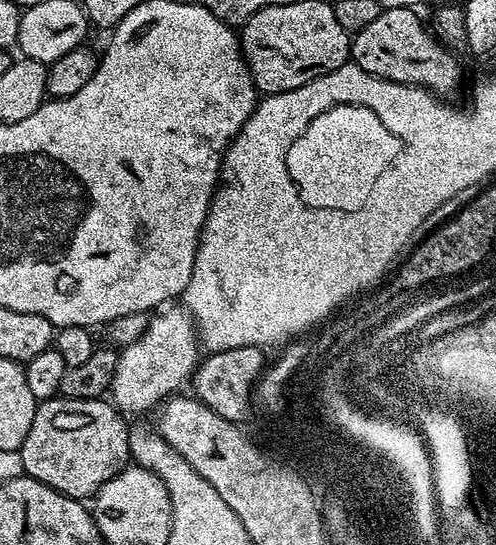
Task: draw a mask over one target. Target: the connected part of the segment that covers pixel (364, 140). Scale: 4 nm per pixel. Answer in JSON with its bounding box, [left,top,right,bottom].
[289,98,391,208]

